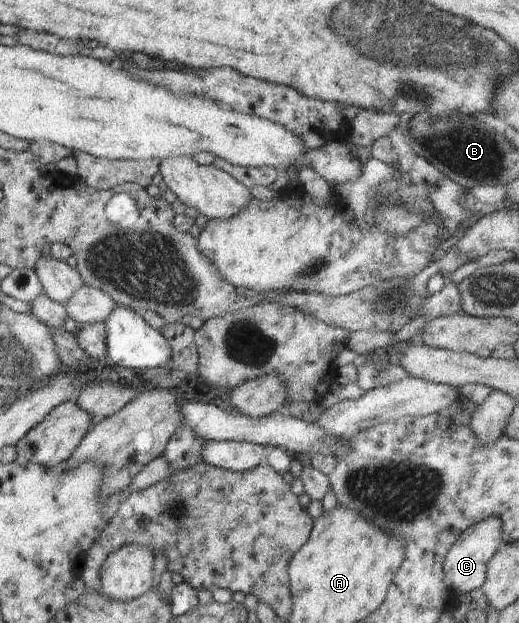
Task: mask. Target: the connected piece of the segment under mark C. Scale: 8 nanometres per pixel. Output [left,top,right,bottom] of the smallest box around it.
[443,517,502,593]

